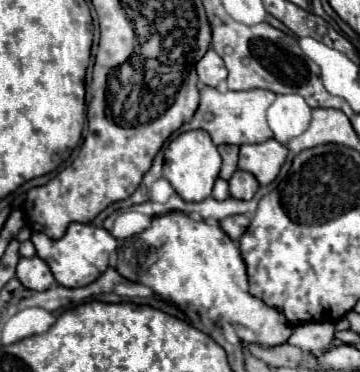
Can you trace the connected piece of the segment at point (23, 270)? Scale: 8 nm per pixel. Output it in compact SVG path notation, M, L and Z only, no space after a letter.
M39 256L33 258L21 258L19 266L17 266L17 278L21 280L21 284L29 290L49 290L55 284L55 278L51 274L51 268L45 260L41 260Z

